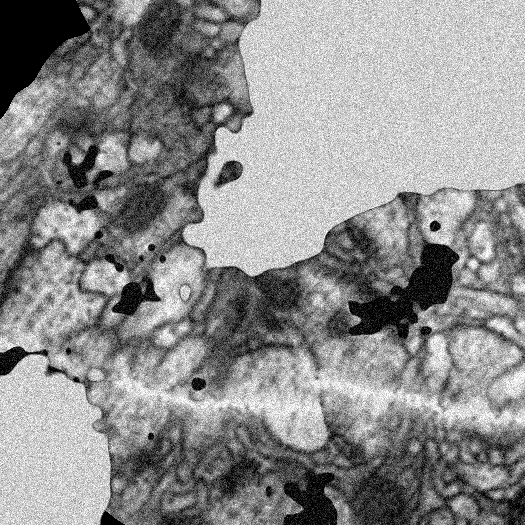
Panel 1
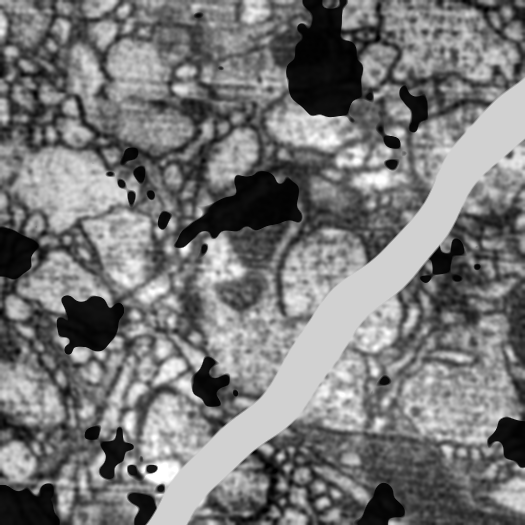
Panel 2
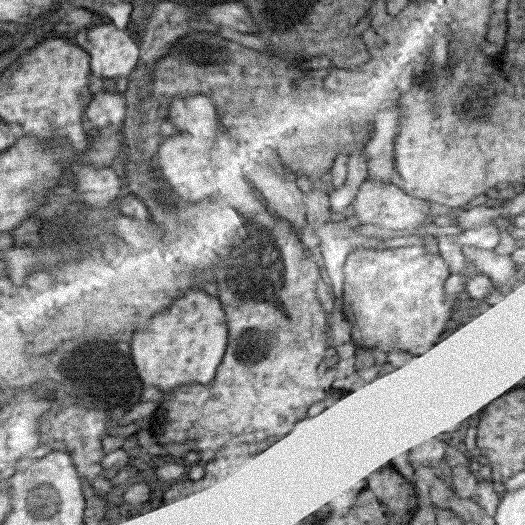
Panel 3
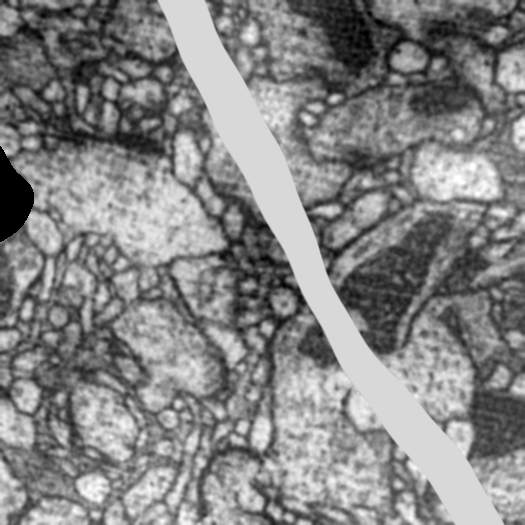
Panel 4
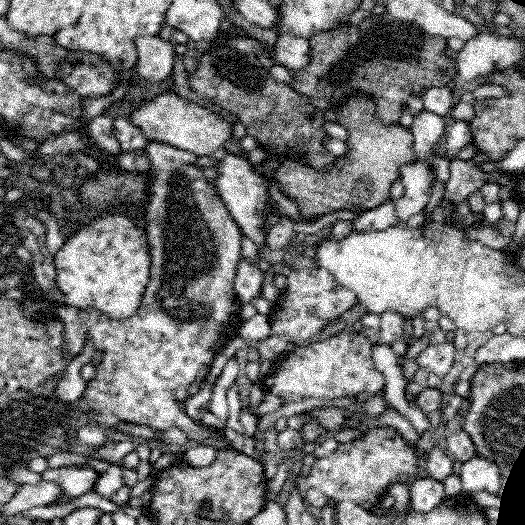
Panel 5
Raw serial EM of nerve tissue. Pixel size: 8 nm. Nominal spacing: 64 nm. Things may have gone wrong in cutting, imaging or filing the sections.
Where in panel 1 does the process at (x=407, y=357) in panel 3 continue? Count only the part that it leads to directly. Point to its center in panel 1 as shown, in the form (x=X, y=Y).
(x=487, y=273)

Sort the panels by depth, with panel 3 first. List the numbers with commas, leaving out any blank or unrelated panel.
3, 4, 5, 2, 1

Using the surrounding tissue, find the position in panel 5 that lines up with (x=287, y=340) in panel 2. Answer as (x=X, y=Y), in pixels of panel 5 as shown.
(x=118, y=338)

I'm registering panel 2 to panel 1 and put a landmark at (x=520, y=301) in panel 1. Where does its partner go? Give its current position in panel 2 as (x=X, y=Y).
(x=100, y=418)

